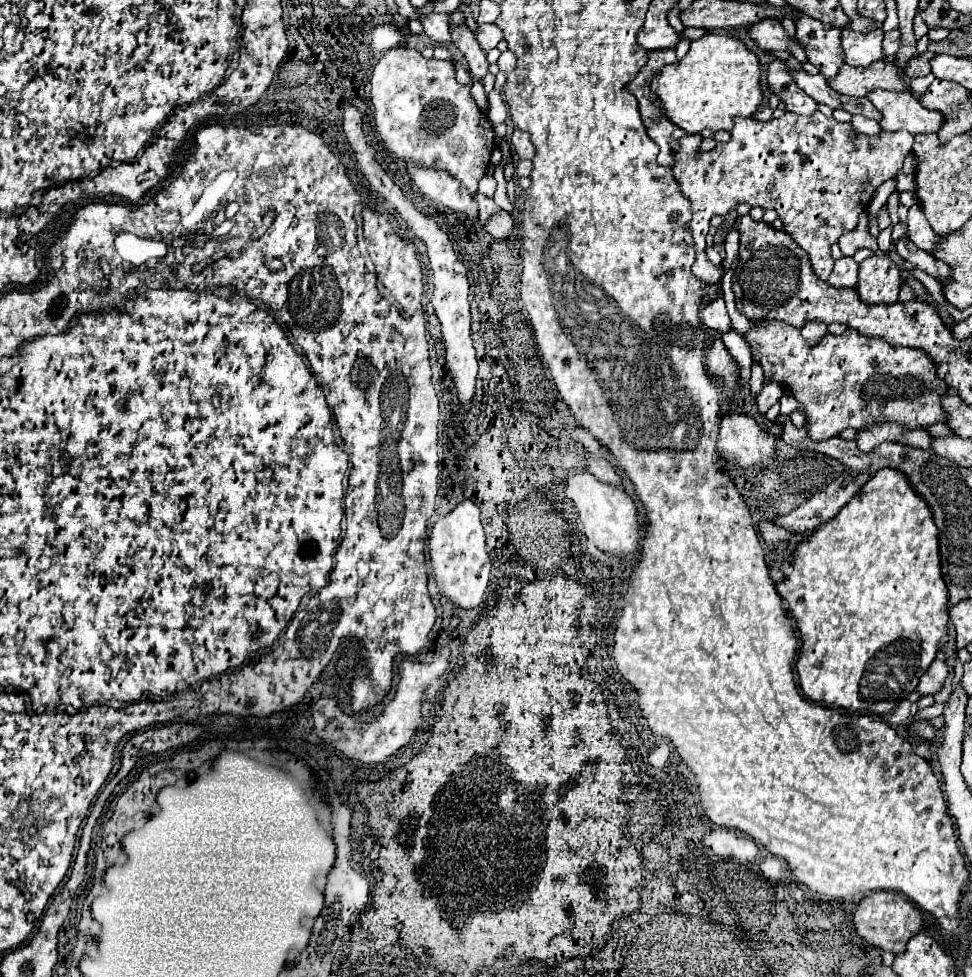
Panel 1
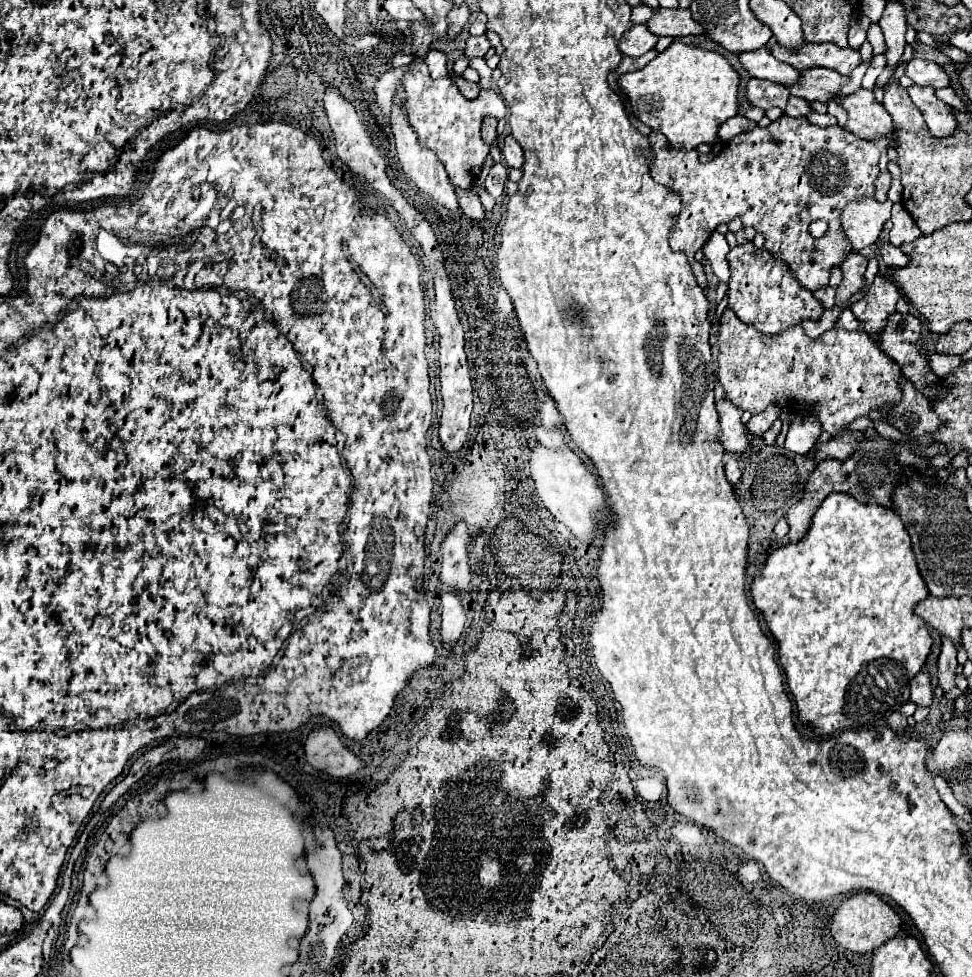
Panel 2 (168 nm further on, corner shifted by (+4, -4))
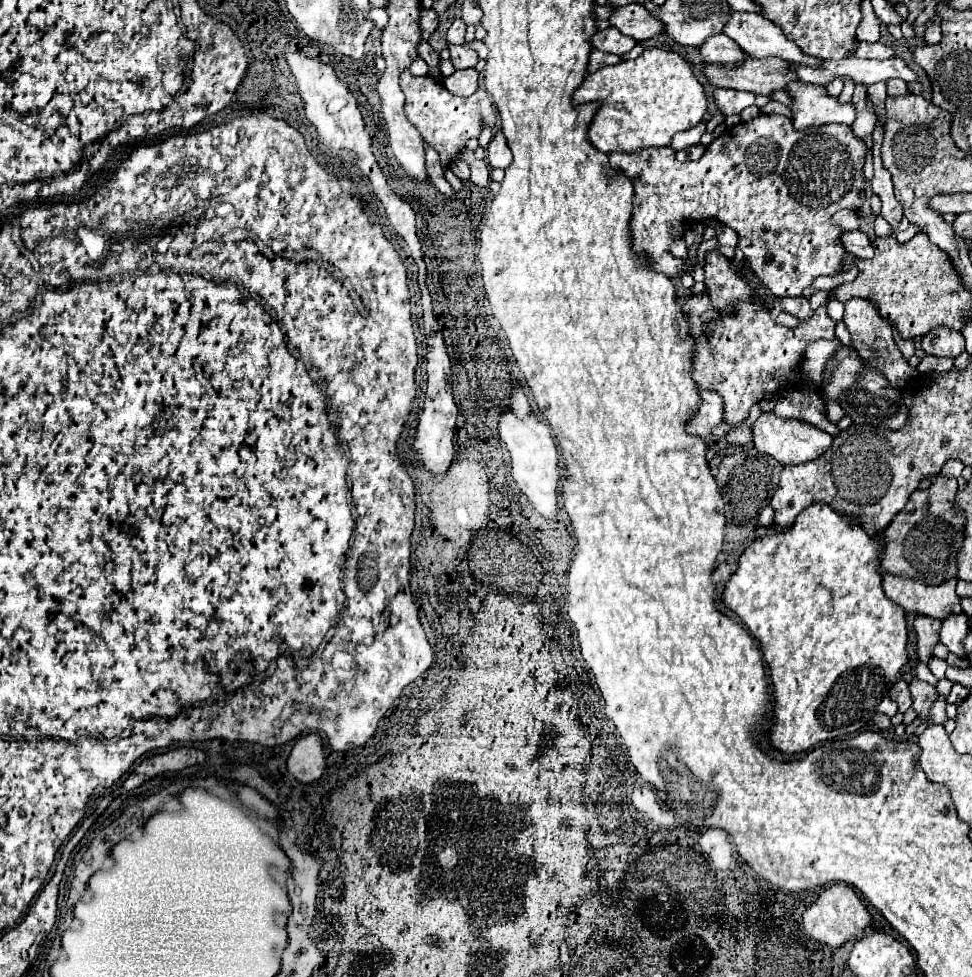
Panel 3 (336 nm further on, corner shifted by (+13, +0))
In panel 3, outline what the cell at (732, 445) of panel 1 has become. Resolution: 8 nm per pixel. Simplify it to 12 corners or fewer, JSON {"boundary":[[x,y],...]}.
{"boundary":[[701,391],[701,405],[689,433],[711,435],[723,419],[723,399]]}

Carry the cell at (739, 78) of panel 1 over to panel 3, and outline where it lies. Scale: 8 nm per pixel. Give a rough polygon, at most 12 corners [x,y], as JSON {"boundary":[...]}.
{"boundary":[[675,51],[589,73],[577,105],[601,103],[603,153],[665,147],[707,113]]}

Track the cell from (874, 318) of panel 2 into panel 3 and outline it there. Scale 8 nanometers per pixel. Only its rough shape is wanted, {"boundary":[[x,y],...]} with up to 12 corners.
{"boundary":[[849,299],[843,321],[869,367],[903,389],[917,375],[889,323],[867,299]]}

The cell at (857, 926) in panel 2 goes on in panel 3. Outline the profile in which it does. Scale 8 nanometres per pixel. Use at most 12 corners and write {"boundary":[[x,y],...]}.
{"boundary":[[845,885],[827,887],[803,913],[805,931],[841,947],[873,917]]}

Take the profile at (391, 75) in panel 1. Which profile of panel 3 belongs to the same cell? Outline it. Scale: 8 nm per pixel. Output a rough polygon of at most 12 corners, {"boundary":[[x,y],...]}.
{"boundary":[[401,73],[405,115],[449,167],[495,125],[485,87],[471,97]]}

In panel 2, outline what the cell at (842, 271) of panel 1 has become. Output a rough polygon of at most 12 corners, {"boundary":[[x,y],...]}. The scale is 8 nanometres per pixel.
{"boundary":[[824,287],[814,291],[814,297],[822,301],[824,309],[832,309],[834,305],[834,287]]}

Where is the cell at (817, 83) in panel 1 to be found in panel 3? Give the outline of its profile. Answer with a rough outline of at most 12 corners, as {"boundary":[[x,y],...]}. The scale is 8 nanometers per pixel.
{"boundary":[[713,35],[699,49],[703,61],[737,67],[749,55],[727,35]]}

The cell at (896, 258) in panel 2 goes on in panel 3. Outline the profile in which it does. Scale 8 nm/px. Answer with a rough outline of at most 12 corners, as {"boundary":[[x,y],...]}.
{"boundary":[[863,231],[841,235],[845,251],[859,259],[875,255],[871,239]]}

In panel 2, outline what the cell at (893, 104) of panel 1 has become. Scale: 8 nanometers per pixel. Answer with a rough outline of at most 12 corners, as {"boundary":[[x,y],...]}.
{"boundary":[[872,91],[832,99],[848,113],[842,129],[860,139],[894,133]]}

